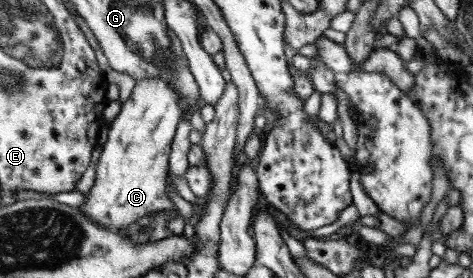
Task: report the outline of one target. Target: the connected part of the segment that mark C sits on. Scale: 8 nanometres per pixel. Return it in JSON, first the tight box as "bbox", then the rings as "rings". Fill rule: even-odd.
{"bbox":[80,78,187,231],"rings":[[[145,78],[137,82],[130,98],[123,104],[121,113],[108,123],[108,139],[102,147],[102,154],[96,165],[96,179],[86,194],[86,202],[80,207],[86,216],[95,223],[109,227],[111,231],[131,230],[142,220],[160,209],[175,209],[175,203],[167,196],[169,184],[170,156],[178,127],[187,115],[183,99],[165,81],[158,78]]]}

